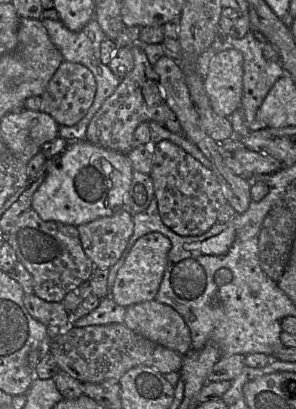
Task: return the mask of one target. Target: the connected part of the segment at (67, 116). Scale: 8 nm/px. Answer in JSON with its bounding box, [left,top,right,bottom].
[41,61,96,126]

